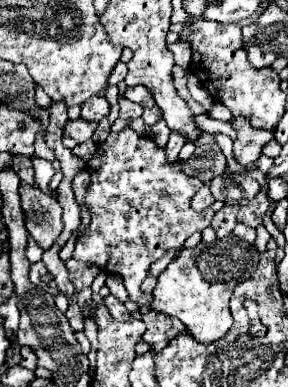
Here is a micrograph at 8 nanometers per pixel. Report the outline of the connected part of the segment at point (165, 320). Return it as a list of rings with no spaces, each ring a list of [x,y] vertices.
[[[155,310],[142,315],[141,319],[146,325],[143,340],[149,342],[155,352],[165,348],[171,338],[186,332],[186,328],[180,320]]]

